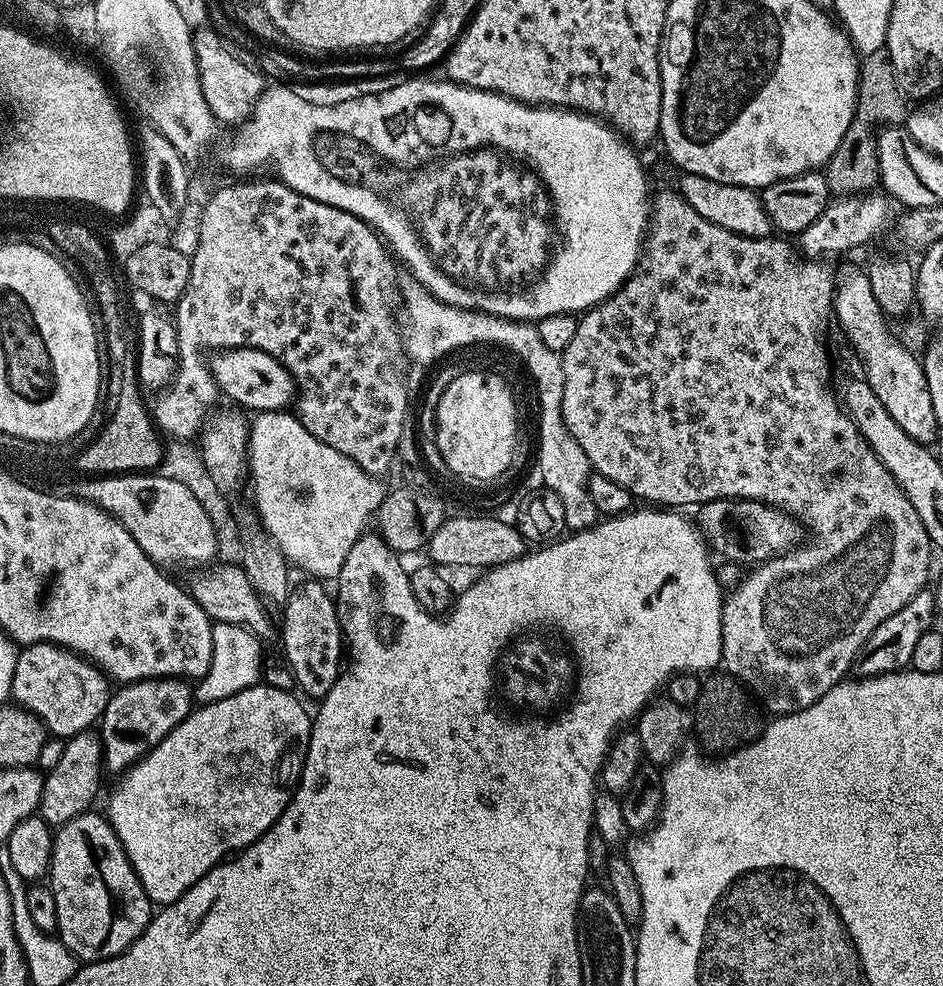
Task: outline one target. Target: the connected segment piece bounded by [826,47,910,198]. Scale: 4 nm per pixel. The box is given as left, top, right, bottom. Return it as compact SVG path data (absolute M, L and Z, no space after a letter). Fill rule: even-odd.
M887 47L867 53L860 60L860 81L856 91L856 117L852 119L852 125L846 130L838 150L834 150L834 154L826 165L828 190L833 197L858 196L873 191L880 184L877 133L874 128L872 132L872 124L876 124L875 126L903 125L907 121L909 111L909 101L898 86Z

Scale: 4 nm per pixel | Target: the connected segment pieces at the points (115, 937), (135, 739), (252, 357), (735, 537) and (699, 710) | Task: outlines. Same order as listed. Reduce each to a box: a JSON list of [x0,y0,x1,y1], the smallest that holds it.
[[47,810,154,962],[98,676,194,774],[209,347,298,412],[694,500,801,566],[692,670,764,756]]

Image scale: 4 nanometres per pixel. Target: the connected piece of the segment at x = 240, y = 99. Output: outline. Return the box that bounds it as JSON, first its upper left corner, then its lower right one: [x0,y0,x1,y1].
[193,27,266,126]

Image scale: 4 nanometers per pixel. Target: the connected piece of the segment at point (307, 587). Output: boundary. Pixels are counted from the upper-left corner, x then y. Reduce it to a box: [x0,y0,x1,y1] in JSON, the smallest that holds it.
[282,578,346,698]

